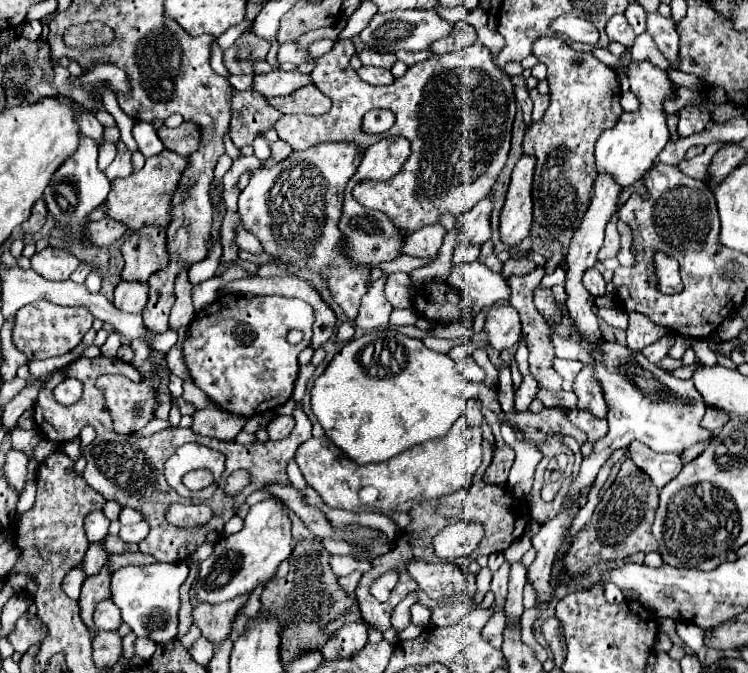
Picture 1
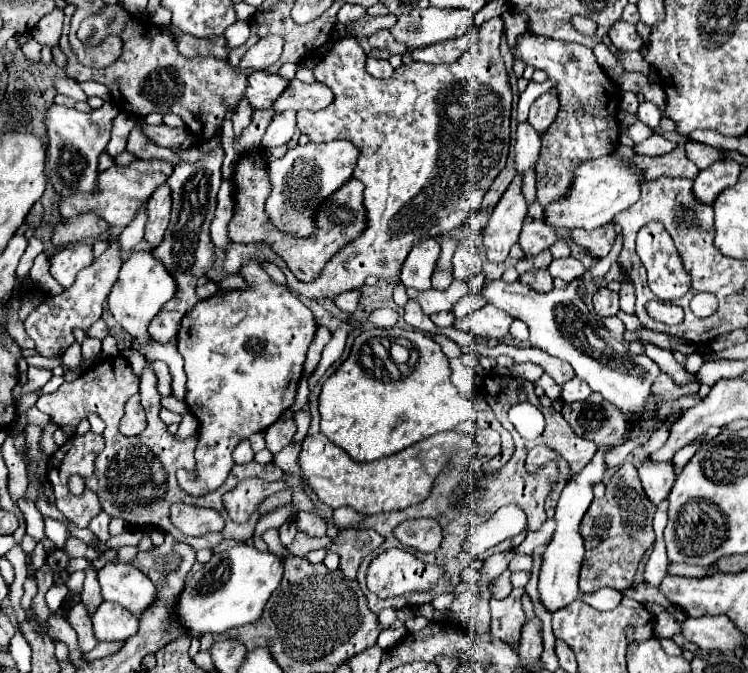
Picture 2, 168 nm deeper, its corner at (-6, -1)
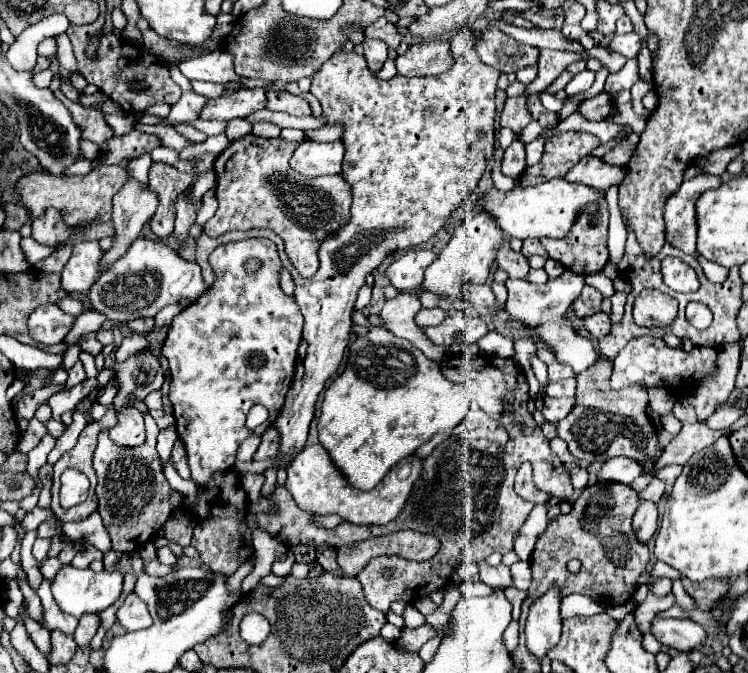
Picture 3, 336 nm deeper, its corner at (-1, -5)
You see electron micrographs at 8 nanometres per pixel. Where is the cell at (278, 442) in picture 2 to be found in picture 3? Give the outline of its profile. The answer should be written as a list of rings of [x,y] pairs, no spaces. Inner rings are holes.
[[[266,429],[264,435],[262,435],[262,443],[260,443],[258,451],[254,453],[254,459],[262,461],[262,459],[272,457],[278,451],[278,439],[280,437],[276,437],[276,431],[274,429]]]

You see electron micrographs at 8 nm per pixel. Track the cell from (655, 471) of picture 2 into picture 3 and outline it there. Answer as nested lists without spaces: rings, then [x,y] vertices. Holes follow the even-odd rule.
[[[640,501],[638,511],[634,513],[634,521],[632,521],[632,529],[636,533],[636,539],[640,543],[648,543],[658,527],[658,509],[652,501]]]

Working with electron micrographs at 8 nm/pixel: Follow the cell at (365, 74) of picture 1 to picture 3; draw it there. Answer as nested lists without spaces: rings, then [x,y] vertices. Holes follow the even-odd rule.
[[[364,37],[362,47],[364,47],[364,57],[368,61],[370,71],[376,73],[382,67],[382,63],[388,59],[388,45],[384,41],[380,41],[380,39]]]

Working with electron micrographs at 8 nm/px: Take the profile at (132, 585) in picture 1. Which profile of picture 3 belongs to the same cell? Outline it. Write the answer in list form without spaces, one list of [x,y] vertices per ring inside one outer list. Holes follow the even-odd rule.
[[[62,565],[62,569],[56,573],[52,581],[52,595],[58,603],[58,607],[72,615],[72,617],[82,617],[84,613],[100,613],[106,607],[110,607],[122,591],[122,575],[120,573],[94,573],[92,569],[76,569],[72,565]]]

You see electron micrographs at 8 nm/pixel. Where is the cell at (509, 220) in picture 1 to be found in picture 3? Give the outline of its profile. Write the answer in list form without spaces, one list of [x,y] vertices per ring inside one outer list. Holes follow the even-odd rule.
[[[478,213],[474,219],[456,227],[454,237],[442,249],[438,259],[428,267],[422,289],[438,293],[442,297],[452,297],[456,301],[464,299],[462,289],[466,283],[484,283],[488,279],[490,265],[496,257],[496,249],[500,247],[500,241],[502,241],[502,233],[496,229],[496,225],[492,225],[492,221],[484,217],[484,213]]]

